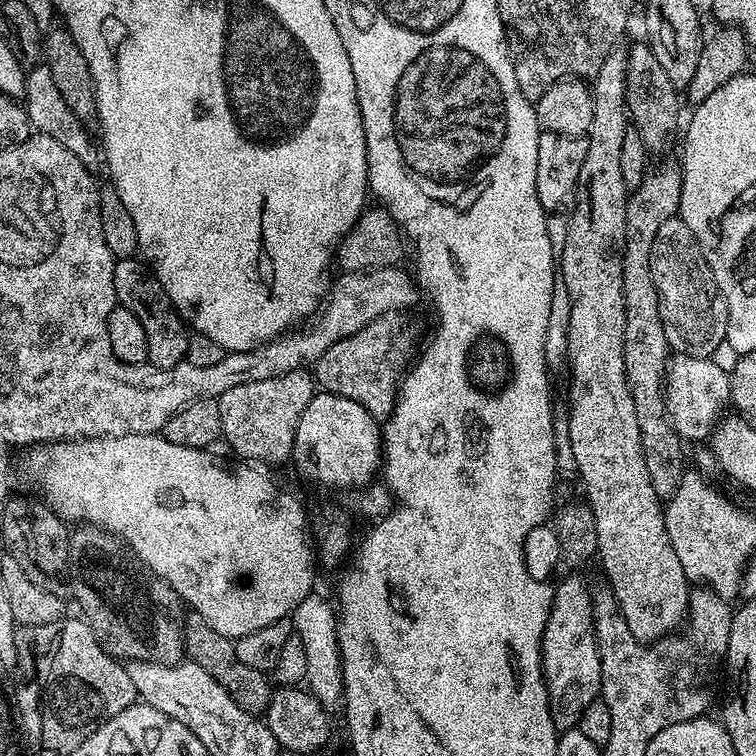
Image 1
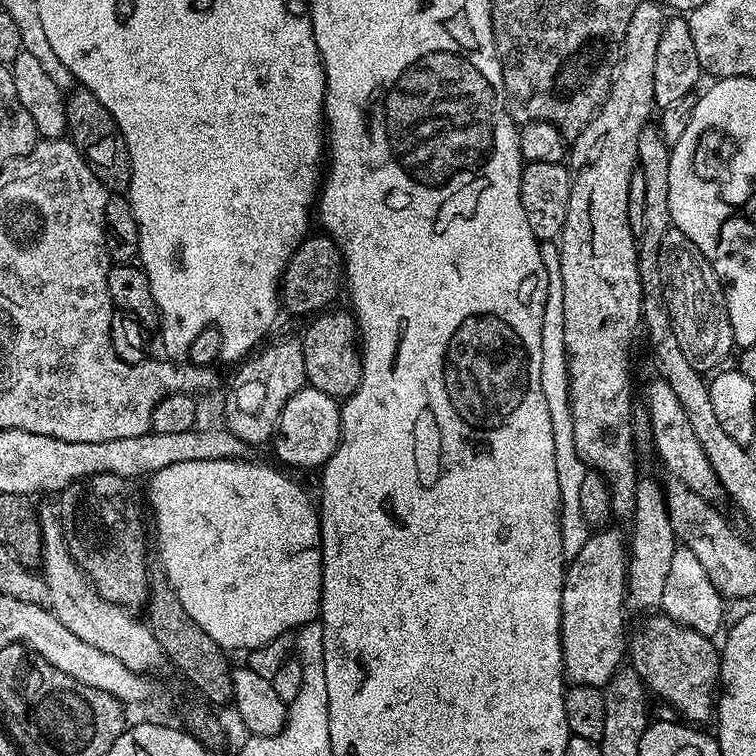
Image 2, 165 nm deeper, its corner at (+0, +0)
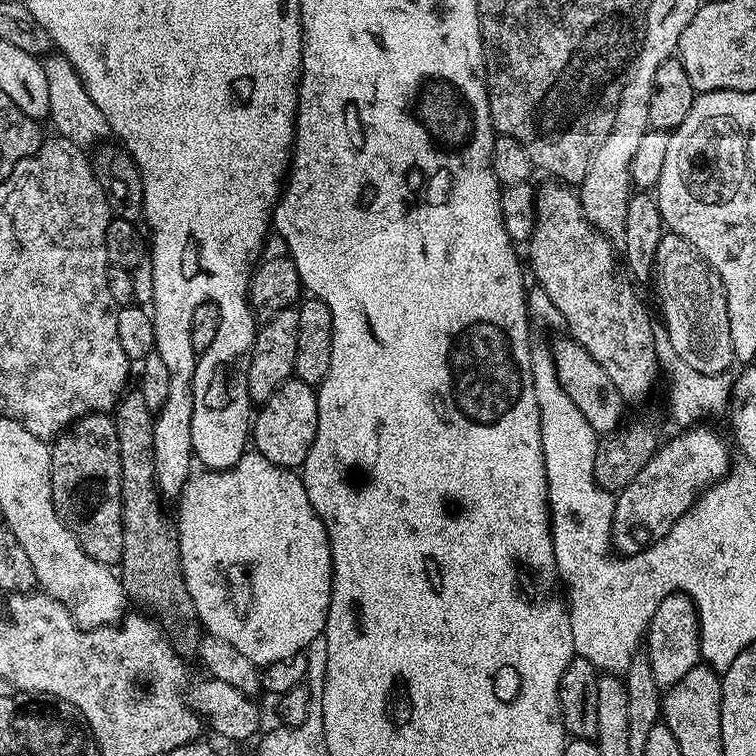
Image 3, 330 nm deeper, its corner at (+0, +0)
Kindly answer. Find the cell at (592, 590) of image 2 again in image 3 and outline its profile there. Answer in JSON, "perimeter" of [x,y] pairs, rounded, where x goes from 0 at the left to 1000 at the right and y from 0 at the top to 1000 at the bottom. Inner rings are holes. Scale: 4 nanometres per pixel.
{"perimeter":[[[910,563],[903,567],[901,577],[884,582],[869,591],[868,599],[849,616],[844,632],[819,651],[815,656],[815,673],[812,675],[812,690],[810,692],[810,724],[816,731],[837,735],[840,730],[848,730],[856,725],[864,714],[873,714],[915,672],[926,652],[938,646],[940,640],[948,640],[971,607],[970,599],[963,599],[963,587],[942,566],[926,566],[927,563]]]}

